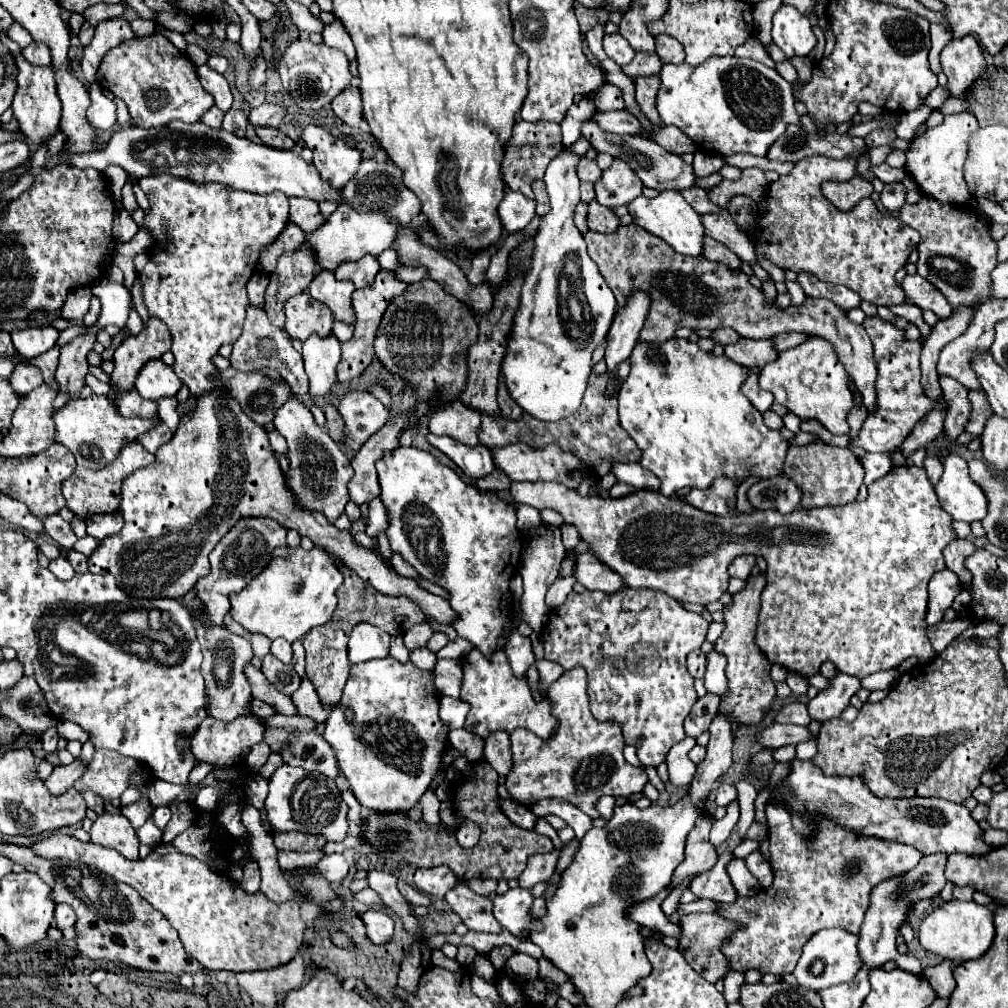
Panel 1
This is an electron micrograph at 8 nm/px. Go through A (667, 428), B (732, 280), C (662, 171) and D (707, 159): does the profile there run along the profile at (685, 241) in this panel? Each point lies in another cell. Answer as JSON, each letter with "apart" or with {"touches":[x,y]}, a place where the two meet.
{"A":"apart","B":{"touches":[665,242]},"C":{"touches":[669,189]},"D":"apart"}

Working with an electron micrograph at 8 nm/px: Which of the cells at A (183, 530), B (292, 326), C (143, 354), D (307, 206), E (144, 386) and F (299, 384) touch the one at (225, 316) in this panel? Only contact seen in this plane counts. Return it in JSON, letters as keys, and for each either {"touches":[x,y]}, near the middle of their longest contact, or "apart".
{"A":{"touches":[209,392]},"B":"apart","C":{"touches":[166,327]},"D":{"touches":[287,209]},"E":{"touches":[177,375]},"F":{"touches":[242,326]}}

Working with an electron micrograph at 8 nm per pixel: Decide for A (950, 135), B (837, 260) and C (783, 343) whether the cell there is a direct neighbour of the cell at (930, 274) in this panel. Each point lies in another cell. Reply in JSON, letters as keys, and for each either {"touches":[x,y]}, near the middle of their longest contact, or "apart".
{"A":{"touches":[945,203]},"B":{"touches":[913,228]},"C":"apart"}

